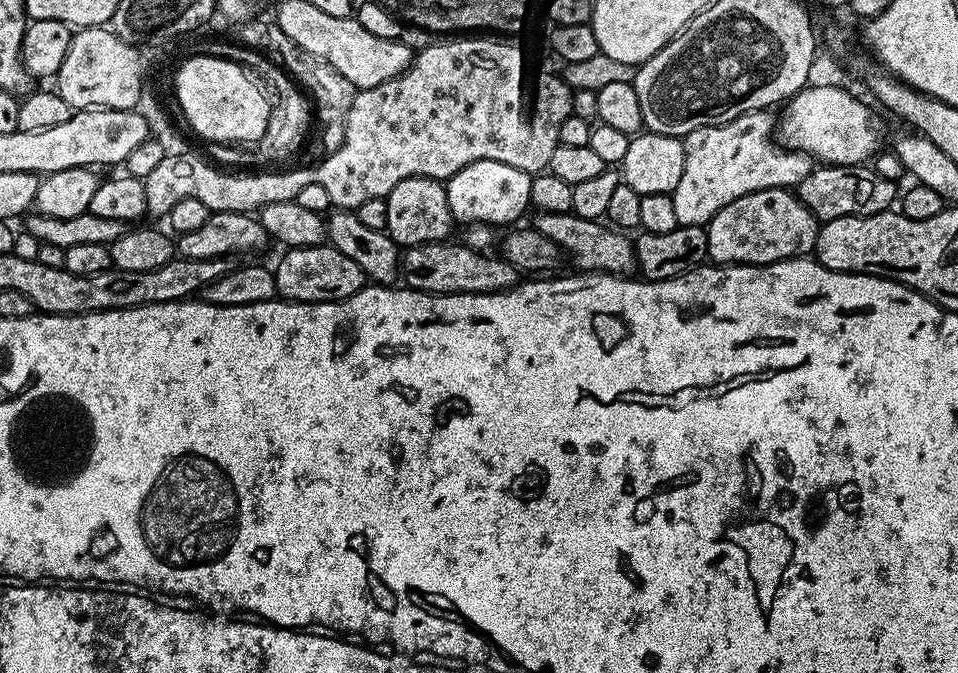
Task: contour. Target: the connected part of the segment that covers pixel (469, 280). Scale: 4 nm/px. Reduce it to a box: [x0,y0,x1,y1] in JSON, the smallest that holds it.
[399,240,522,294]

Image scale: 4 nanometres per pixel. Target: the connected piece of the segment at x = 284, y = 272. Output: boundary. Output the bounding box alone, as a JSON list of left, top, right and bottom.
[274,242,366,304]

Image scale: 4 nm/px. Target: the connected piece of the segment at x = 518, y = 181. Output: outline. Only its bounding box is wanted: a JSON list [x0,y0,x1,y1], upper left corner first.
[446,160,533,225]

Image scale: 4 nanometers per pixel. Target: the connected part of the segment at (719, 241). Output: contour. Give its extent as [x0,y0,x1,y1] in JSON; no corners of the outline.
[706,188,820,266]

